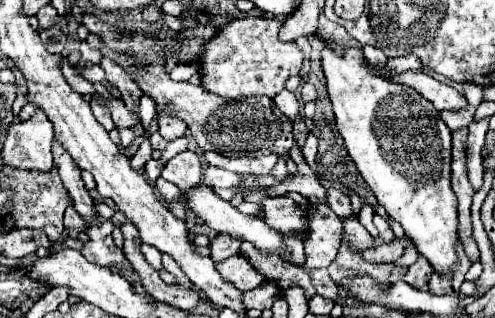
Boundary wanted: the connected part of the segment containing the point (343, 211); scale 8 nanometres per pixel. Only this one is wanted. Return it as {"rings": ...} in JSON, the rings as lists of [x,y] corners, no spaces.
{"rings":[[[327,189],[327,205],[343,219],[343,217],[349,217],[353,213],[351,209],[351,203],[349,203],[349,197],[343,189]]]}

